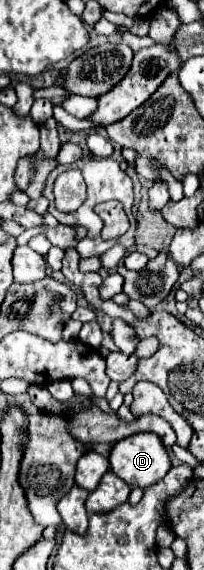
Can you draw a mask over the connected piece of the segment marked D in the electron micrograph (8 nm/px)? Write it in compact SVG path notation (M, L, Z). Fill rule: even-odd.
M137 432L119 440L109 454L111 472L129 486L147 488L161 480L171 468L169 454L161 438L153 432Z

